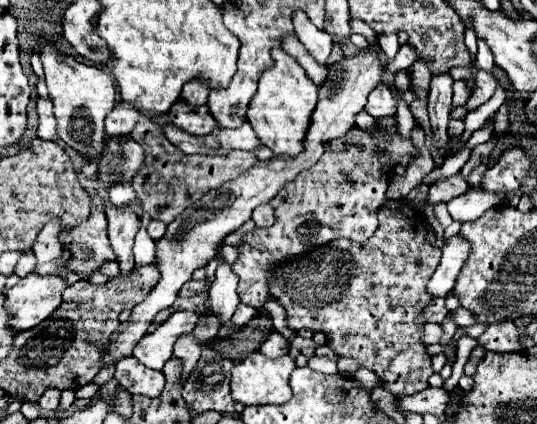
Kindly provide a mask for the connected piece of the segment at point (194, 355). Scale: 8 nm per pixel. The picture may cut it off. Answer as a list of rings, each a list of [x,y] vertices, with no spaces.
[[[186,333],[186,335],[178,337],[178,341],[174,345],[174,355],[184,361],[184,381],[186,381],[188,375],[190,375],[190,371],[192,371],[192,367],[200,359],[200,345],[194,339],[192,333]]]

